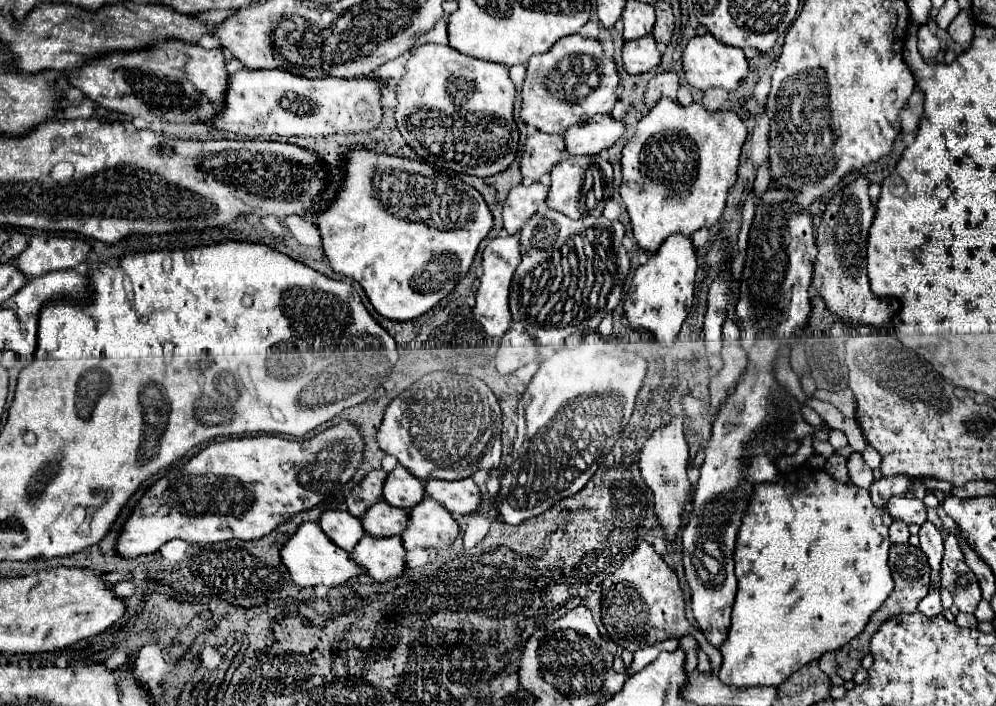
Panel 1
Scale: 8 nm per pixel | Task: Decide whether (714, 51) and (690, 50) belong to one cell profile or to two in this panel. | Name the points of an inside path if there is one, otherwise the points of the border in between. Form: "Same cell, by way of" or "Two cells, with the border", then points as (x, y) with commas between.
Same cell, by way of (702, 56)

